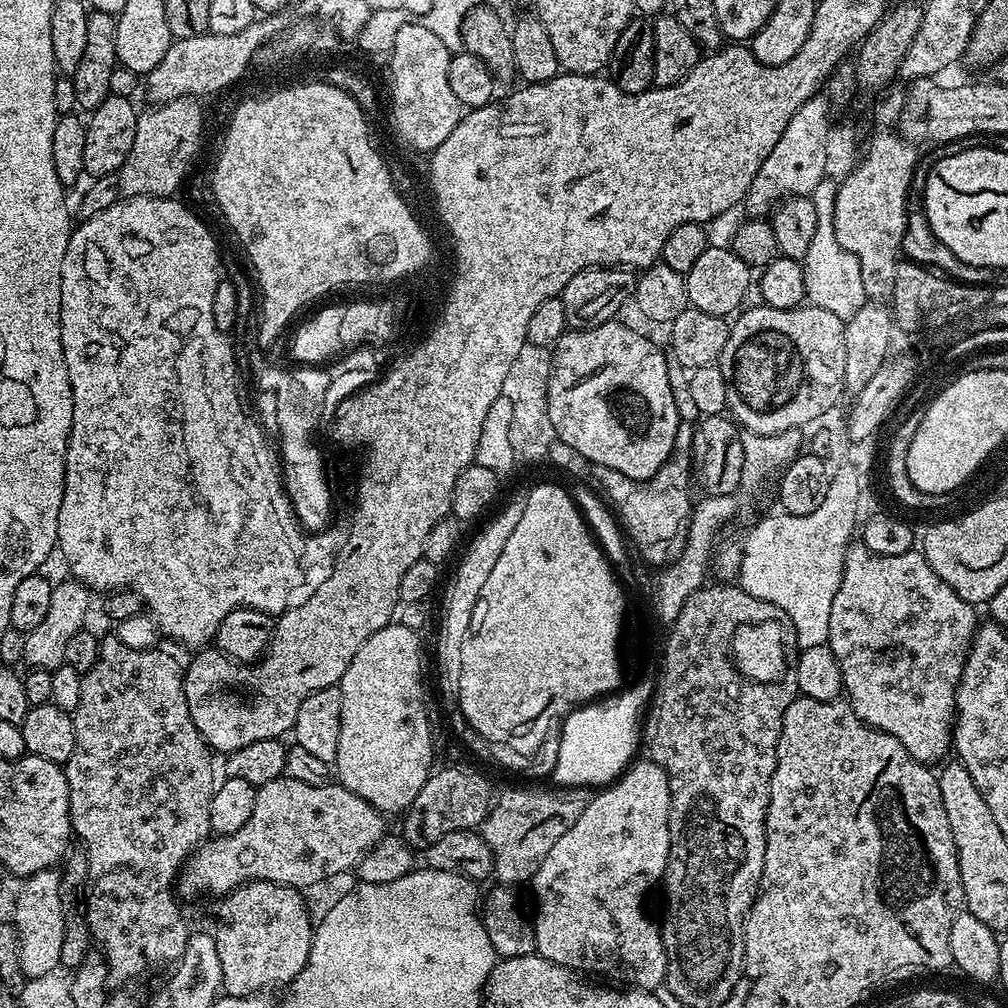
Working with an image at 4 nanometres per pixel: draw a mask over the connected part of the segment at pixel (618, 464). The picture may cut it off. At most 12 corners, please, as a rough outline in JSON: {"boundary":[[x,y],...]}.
{"boundary":[[616,318],[551,353],[556,439],[649,479],[681,422],[665,353]]}

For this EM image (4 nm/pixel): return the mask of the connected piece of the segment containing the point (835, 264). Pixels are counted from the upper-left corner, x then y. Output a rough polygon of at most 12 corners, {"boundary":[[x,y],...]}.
{"boundary":[[837,181],[812,192],[806,250],[811,307],[852,316],[866,303],[862,266],[834,234]]}

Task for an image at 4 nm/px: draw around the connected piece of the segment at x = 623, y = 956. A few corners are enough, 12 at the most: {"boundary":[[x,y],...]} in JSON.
{"boundary":[[644,758],[532,875],[536,952],[632,990],[665,983],[648,895],[670,786]]}

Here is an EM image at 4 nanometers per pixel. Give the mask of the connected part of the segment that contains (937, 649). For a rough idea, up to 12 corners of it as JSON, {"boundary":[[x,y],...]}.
{"boundary":[[849,544],[827,643],[862,722],[939,765],[973,605]]}

